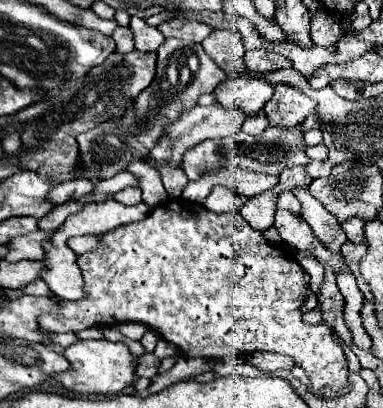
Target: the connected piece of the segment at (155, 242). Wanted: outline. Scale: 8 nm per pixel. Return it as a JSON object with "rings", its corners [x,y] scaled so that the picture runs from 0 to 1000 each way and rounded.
{"rings":[[[452,485],[399,510],[373,539],[290,564],[279,588],[269,588],[269,608],[206,627],[206,652],[217,657],[227,725],[201,740],[154,735],[154,760],[107,775],[102,789],[133,814],[201,819],[248,794],[368,789],[452,838],[488,877],[582,882],[655,863],[723,863],[770,877],[802,907],[817,961],[833,961],[843,946],[885,956],[906,941],[906,882],[896,853],[869,838],[864,804],[843,794],[807,799],[786,784],[781,750],[807,696],[807,672],[770,632],[749,627],[734,608],[713,608],[624,520],[561,525],[514,495],[499,500],[493,490]]]}

